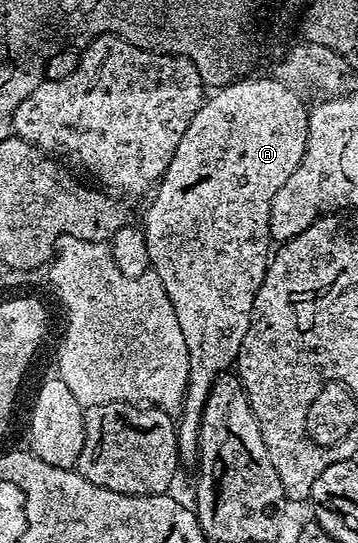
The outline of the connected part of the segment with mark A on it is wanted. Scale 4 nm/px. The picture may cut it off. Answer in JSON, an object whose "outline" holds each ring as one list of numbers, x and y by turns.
{"outline":[[245,75,231,81,229,85,219,86,213,93,216,93,213,97,212,94,205,96,202,107,198,107,194,119,190,119,190,127,186,127,186,131,182,134,182,139,174,151,174,159,170,159,170,167,166,167,166,171,160,176,151,194,152,202,149,203,148,210,144,213,144,221,142,221,151,272,156,273,158,279,162,279,162,287,166,287,166,295,170,295,170,303,174,306,178,327,182,327,182,336,186,338,188,382,184,391,184,400,180,402,178,416,175,418,178,451,181,462,184,463,192,463,196,460,198,431,202,427,202,411,206,407,206,395,210,395,210,387,214,385,214,379,220,377,222,373,229,372,235,366,236,356,242,347,242,339,246,339,256,292,258,287,262,287,262,279,266,275,270,260,270,203,274,203,274,195,278,195,278,190,286,183,286,179,290,179,290,175,298,171,298,163,302,163,302,155,306,151,306,135,308,134,309,106,304,105,303,99,300,98,302,96,297,90,276,82,271,75,265,75,265,77]]}

